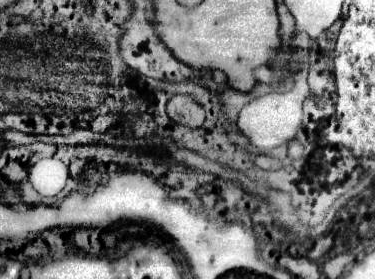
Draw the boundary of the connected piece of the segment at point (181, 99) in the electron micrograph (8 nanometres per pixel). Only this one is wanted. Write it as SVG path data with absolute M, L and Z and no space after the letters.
M175 95L167 103L167 115L175 123L183 123L189 127L199 127L205 121L205 111L191 95Z

